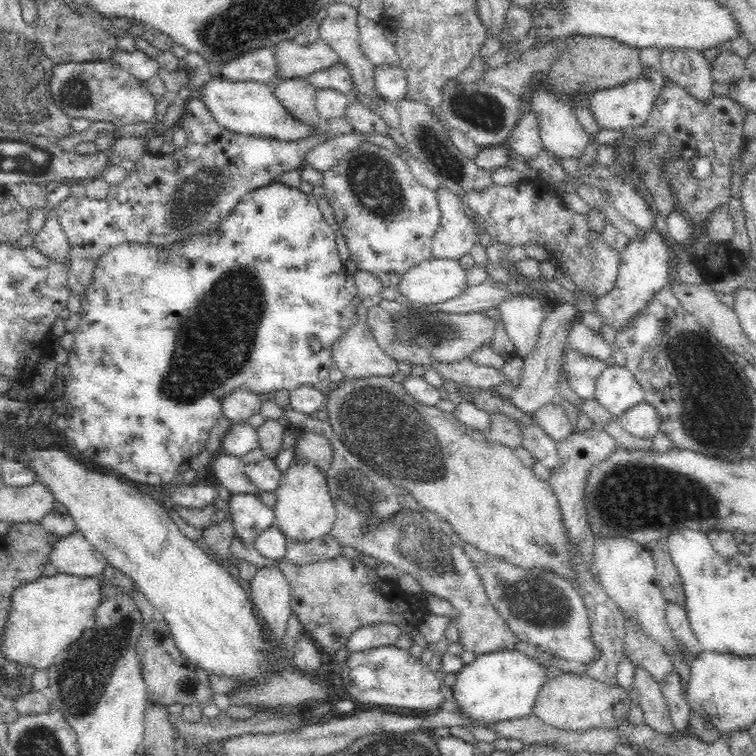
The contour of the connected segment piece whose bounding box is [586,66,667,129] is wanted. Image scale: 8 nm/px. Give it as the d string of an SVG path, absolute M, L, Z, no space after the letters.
M642 66L640 72L632 78L612 88L600 90L586 96L586 102L600 123L608 129L620 129L642 124L647 118L660 93L664 90L667 80L665 74L652 66Z

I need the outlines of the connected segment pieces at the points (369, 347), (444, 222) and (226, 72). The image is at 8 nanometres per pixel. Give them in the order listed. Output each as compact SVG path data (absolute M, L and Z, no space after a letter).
M374 296L370 300L364 300L357 308L356 313L360 314L360 320L356 320L354 324L350 325L350 328L342 335L339 336L334 344L332 344L332 350L330 359L332 359L332 366L338 368L343 374L344 379L356 379L364 378L368 376L390 376L398 372L398 364L390 361L388 357L384 355L384 352L380 350L376 342L371 337L370 332L365 327L365 310L370 305L376 305L382 300L382 296Z
M445 188L437 190L442 219L436 235L432 238L431 252L434 259L449 259L458 261L462 256L470 253L476 244L475 228L470 221L471 214L464 202L454 198Z
M260 48L260 50L248 52L246 55L242 55L240 59L224 64L224 66L222 66L221 74L224 78L233 81L265 82L270 86L277 82L276 80L273 80L273 60L271 48Z

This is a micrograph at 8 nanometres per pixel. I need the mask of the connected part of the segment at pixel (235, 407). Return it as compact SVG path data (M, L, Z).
M233 388L223 400L223 414L233 422L246 422L261 410L262 400L258 393L246 388Z

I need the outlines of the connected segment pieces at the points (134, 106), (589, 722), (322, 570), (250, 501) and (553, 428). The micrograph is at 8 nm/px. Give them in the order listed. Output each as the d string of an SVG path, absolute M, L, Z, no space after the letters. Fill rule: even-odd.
M110 58L90 62L66 61L52 66L49 93L62 113L73 118L106 122L114 128L134 126L156 116L157 100L145 80L138 80Z
M560 676L556 680L544 681L538 690L538 696L531 708L534 719L541 724L562 731L586 733L594 730L612 730L624 712L632 706L631 697L622 689L604 687L596 680L589 678L574 678L573 676Z
M338 553L333 557L302 564L294 563L284 557L278 559L276 563L289 582L289 607L292 616L296 616L296 620L302 624L308 636L312 638L311 642L326 652L330 658L334 658L336 652L340 652L347 645L352 634L363 626L386 623L396 628L415 627L424 620L426 614L430 614L428 603L423 597L418 597L416 594L409 595L398 585L397 580L382 579L375 568L370 568L362 561L355 560L354 557Z
M232 494L228 498L228 512L233 537L242 544L253 544L255 538L272 524L273 509L250 494Z
M557 402L542 405L532 413L540 428L556 443L572 434L572 424Z

